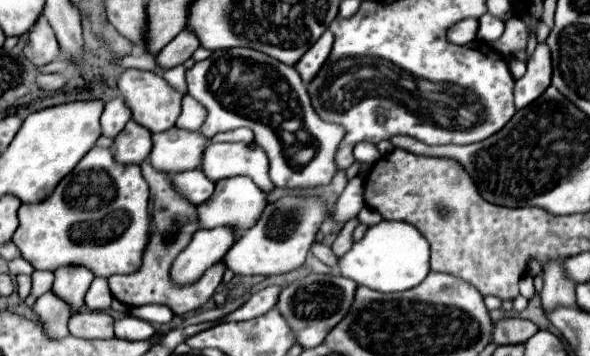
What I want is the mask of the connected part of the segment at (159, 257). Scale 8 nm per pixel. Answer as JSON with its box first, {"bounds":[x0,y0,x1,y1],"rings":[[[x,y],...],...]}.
{"bounds":[110,159,226,315],"rings":[[[144,159],[142,167],[142,175],[150,185],[150,207],[152,207],[152,215],[150,215],[150,237],[148,237],[148,245],[146,251],[142,255],[142,265],[136,273],[130,275],[112,275],[110,281],[110,291],[112,295],[128,305],[128,307],[140,307],[140,305],[150,305],[150,303],[158,303],[158,305],[166,305],[170,307],[176,315],[186,315],[190,311],[200,309],[214,293],[216,287],[222,281],[222,275],[226,271],[224,261],[218,261],[212,265],[212,269],[208,269],[204,275],[198,279],[198,283],[190,283],[190,285],[176,285],[170,279],[170,267],[176,259],[176,255],[180,251],[184,251],[184,247],[188,247],[188,243],[192,241],[192,235],[200,229],[198,219],[196,219],[196,205],[184,201],[184,197],[172,187],[172,175],[170,173],[160,173],[156,171],[148,159]]]}

